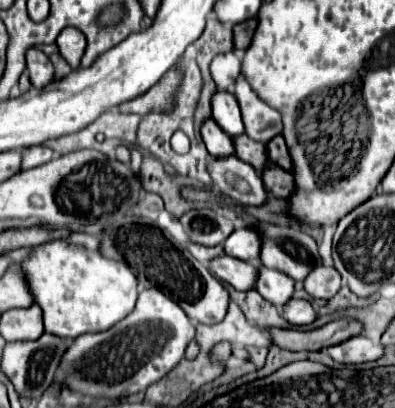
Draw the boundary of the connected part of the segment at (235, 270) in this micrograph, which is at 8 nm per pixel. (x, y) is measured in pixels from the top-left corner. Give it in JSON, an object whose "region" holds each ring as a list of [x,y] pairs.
{"region":[[[222,255],[212,261],[212,271],[218,279],[232,285],[236,291],[250,291],[256,285],[256,265],[250,261]]]}

